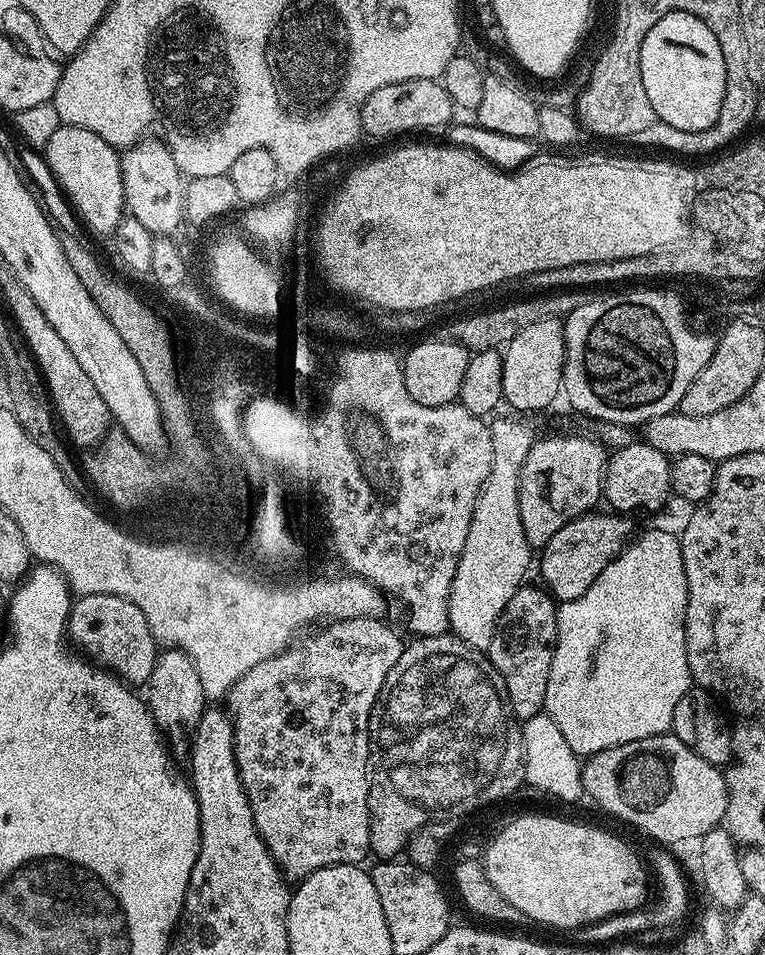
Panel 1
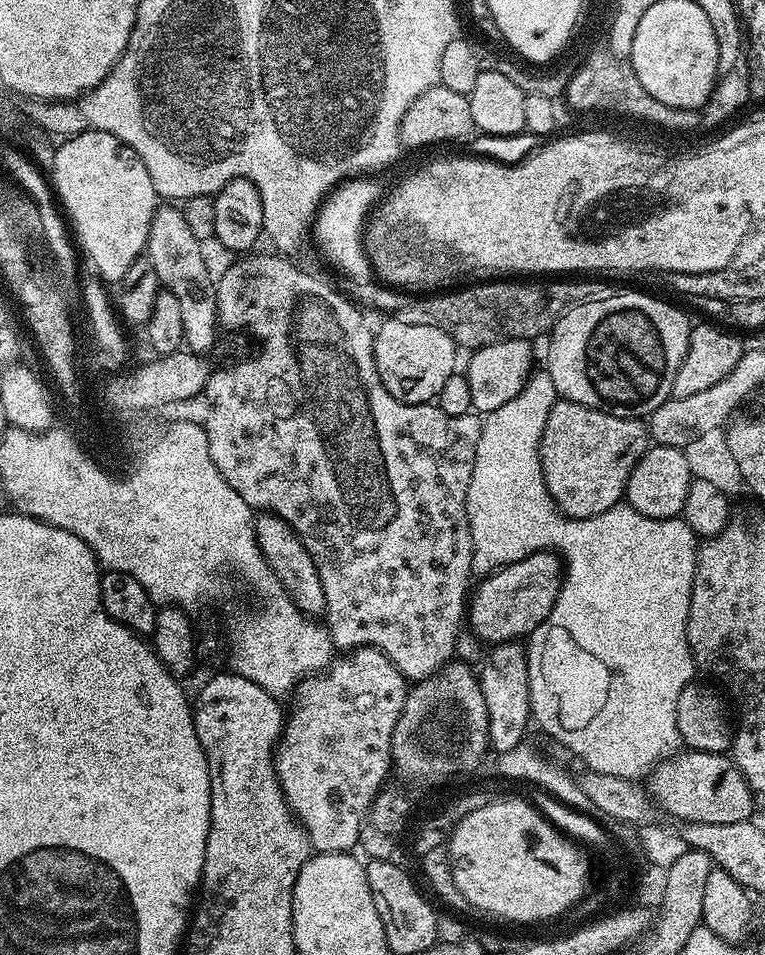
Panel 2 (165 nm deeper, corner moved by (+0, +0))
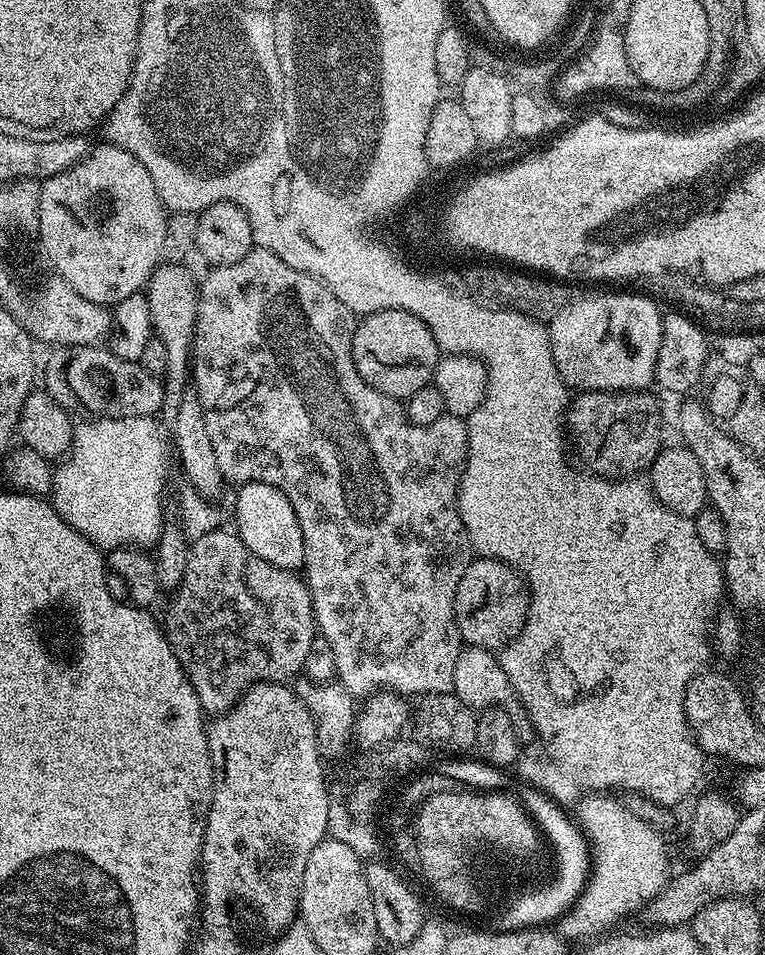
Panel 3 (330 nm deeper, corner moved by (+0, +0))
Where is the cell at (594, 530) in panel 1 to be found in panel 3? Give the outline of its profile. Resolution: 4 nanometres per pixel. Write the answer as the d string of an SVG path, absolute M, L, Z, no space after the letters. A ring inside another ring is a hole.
M473 559L466 566L466 574L462 574L462 582L458 582L458 590L454 594L454 614L461 641L474 647L503 649L522 630L528 617L529 599L524 577L511 566L501 560Z

